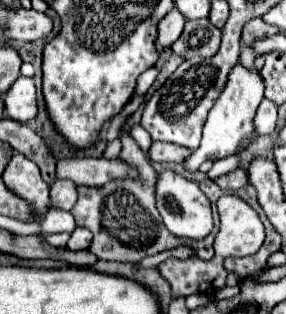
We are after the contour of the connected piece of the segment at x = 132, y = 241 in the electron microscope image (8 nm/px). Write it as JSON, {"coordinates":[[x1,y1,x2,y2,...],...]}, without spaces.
{"coordinates":[[122,133,122,153,120,157,130,165,136,165,140,171,140,179,136,181,110,181,100,189,78,187,78,201,72,209,76,225,88,227,92,231,90,251,98,259,108,261,140,261,148,255,156,255,160,251,172,249,176,245,192,245,196,249,196,257,212,259,214,257,214,239,208,235,204,239,186,239,172,235,164,223,160,213,156,211,156,171,150,167,148,157,134,143,134,139]]}

